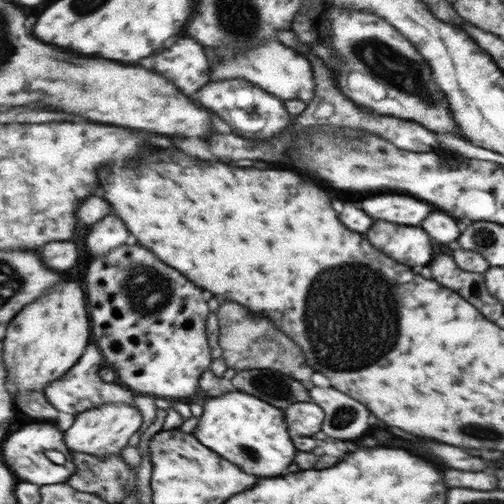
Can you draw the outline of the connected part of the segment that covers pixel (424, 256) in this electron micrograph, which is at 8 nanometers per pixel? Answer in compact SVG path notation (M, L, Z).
M375 222L367 232L367 240L375 244L381 252L397 260L405 266L427 264L431 260L431 240L429 236L417 226L399 226L389 222Z

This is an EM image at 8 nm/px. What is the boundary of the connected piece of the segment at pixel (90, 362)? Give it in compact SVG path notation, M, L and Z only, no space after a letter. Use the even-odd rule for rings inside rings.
M92 344L86 348L85 354L79 359L67 376L63 376L61 380L57 380L55 384L51 384L51 388L47 388L47 398L49 402L61 410L61 412L69 412L69 414L81 414L85 410L103 406L103 404L129 404L135 406L135 391L131 392L127 386L115 382L110 383L103 380L101 375L102 368L106 365L106 356L102 353L102 349L97 344Z

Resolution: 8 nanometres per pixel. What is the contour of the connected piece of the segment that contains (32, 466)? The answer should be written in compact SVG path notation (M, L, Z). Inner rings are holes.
M31 424L25 426L23 430L11 434L7 438L7 444L3 444L3 454L7 464L11 464L11 470L25 482L33 482L39 486L47 486L47 484L59 484L59 482L67 482L73 474L75 474L75 464L73 464L73 454L67 448L65 440L63 440L63 432L57 430L51 424ZM47 450L59 450L67 456L67 466L57 466L55 462L51 462L47 458Z

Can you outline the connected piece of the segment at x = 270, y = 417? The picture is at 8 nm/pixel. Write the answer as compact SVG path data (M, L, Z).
M231 392L213 400L209 398L199 420L194 435L201 443L233 464L239 464L247 474L281 476L291 464L295 464L297 448L287 432L285 412L247 392Z

